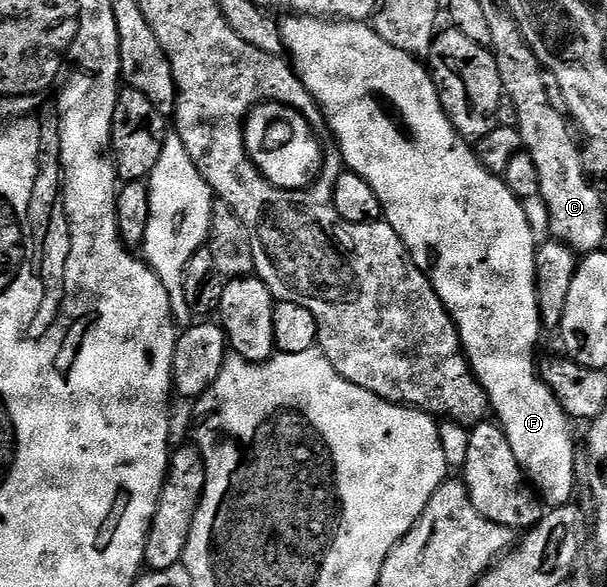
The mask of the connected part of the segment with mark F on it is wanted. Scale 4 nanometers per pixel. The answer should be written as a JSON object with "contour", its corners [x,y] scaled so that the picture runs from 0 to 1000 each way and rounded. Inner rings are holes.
{"contour":[[[473,27],[461,36],[460,53],[466,63],[468,87],[476,94],[476,104],[486,116],[486,126],[509,150],[519,175],[532,187],[539,201],[539,216],[552,235],[552,247],[565,261],[565,279],[588,300],[608,307],[614,327],[621,327],[621,341],[631,349],[631,371],[654,395],[667,422],[677,431],[677,441],[703,468],[730,523],[750,547],[756,578],[763,588],[763,601],[769,605],[769,618],[783,635],[783,646],[799,661],[804,681],[809,683],[809,698],[827,726],[832,743],[839,750],[839,763],[845,763],[845,777],[852,777],[855,796],[863,809],[878,823],[890,850],[903,864],[932,862],[942,853],[947,842],[947,746],[941,741],[942,714],[924,695],[924,688],[911,675],[906,661],[888,646],[885,635],[885,601],[881,588],[888,583],[888,520],[885,518],[885,491],[881,489],[881,421],[878,397],[873,395],[871,380],[865,371],[862,346],[850,337],[843,324],[820,296],[807,296],[783,264],[781,254],[773,247],[771,237],[758,232],[736,203],[735,191],[723,169],[717,138],[710,133],[708,118],[692,101],[679,92],[661,89],[661,82],[647,82],[647,75],[634,75],[628,61],[603,36],[573,37],[570,34],[547,34],[537,27]]]}

